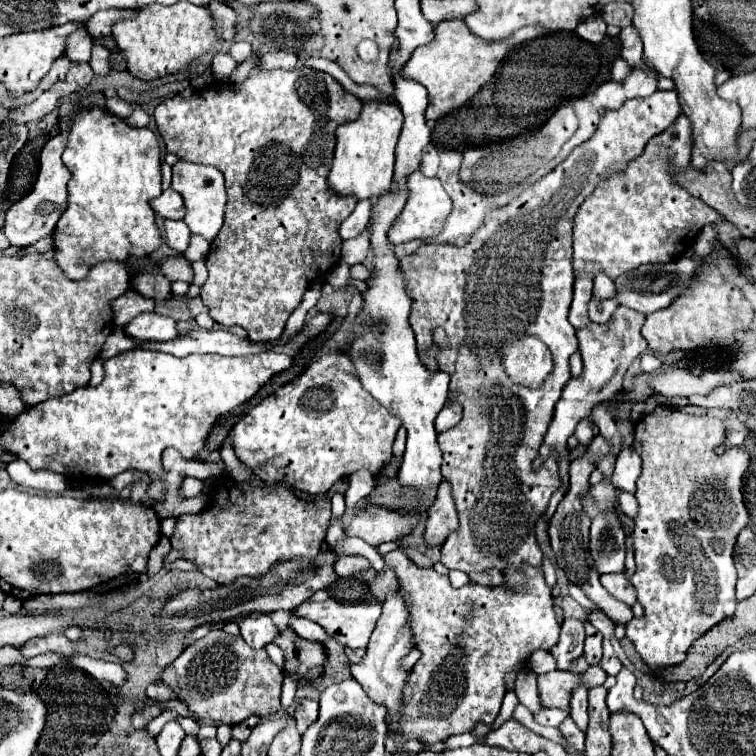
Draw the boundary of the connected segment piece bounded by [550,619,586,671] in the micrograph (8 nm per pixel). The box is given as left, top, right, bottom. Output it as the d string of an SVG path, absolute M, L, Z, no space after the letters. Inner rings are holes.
M570 619L562 623L562 633L560 633L560 641L556 647L550 649L552 657L558 663L558 669L564 671L564 667L568 667L568 663L576 657L583 654L585 641L585 628L582 621Z

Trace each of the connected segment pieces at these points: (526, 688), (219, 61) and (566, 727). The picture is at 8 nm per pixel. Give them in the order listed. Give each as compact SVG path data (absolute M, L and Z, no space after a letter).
M524 669L518 673L516 677L516 685L514 685L514 693L518 695L520 703L526 705L532 713L542 711L542 703L540 703L540 693L536 687L536 673L530 669Z
M216 53L212 60L212 70L220 81L228 81L230 75L236 71L238 63L230 53Z
M566 719L566 721L560 725L560 731L562 731L562 735L564 735L578 751L584 751L584 739L586 739L586 733L580 731L572 719Z

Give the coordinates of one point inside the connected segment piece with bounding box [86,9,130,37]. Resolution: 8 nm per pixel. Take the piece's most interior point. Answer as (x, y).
(98, 25)

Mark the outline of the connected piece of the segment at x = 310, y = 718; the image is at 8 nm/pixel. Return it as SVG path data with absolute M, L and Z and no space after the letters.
M300 699L300 705L298 705L298 709L294 711L294 715L296 715L298 731L304 733L304 731L316 721L318 701L314 701L314 699Z

